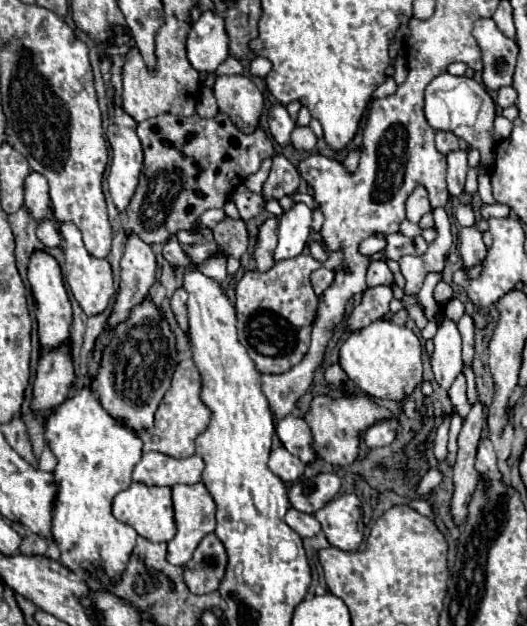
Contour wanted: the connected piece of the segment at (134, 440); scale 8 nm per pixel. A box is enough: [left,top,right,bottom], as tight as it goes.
[46,386,142,590]

